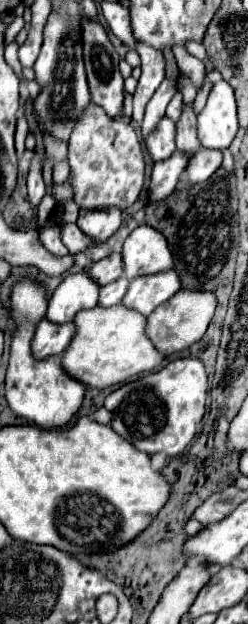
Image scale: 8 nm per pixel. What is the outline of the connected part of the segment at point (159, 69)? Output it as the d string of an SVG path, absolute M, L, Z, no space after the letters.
M134 39L134 49L138 51L140 59L142 59L142 75L138 79L136 91L134 91L134 113L132 119L136 123L142 121L144 115L144 107L150 101L150 97L154 95L154 91L158 89L158 85L164 81L164 57L158 49L142 43L140 39Z

